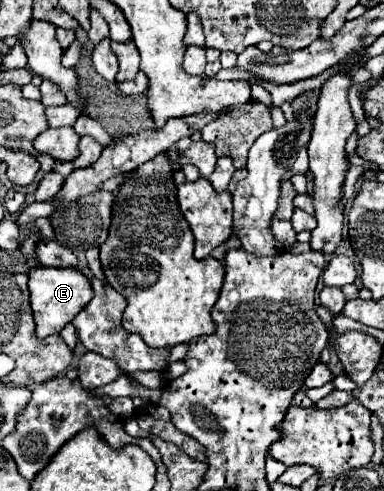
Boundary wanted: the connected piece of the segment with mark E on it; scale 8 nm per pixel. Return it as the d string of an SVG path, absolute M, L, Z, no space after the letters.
M33 267L29 271L29 291L31 291L31 307L37 325L37 337L47 337L59 333L71 319L91 301L93 289L91 281L75 267Z

